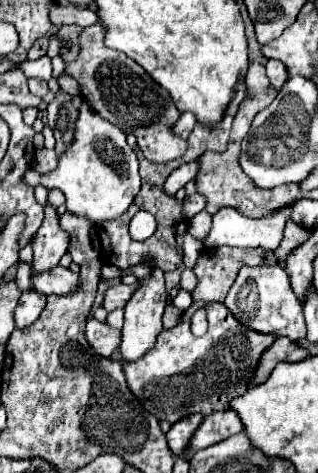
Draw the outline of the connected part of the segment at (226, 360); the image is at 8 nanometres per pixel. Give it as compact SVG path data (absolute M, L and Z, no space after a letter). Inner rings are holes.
M194 301L192 307L182 313L182 319L176 327L162 329L162 333L156 339L156 345L142 359L138 359L138 363L122 363L122 369L130 391L142 403L142 407L146 407L146 411L150 411L156 419L176 423L184 415L192 415L192 413L210 415L214 411L230 409L230 401L248 391L248 383L254 375L258 359L272 345L272 341L274 341L272 335L260 335L256 331L250 331L248 327L242 327L234 319L234 315L226 309L224 303ZM198 309L206 309L208 315L208 333L204 337L194 337L190 331L190 317Z

